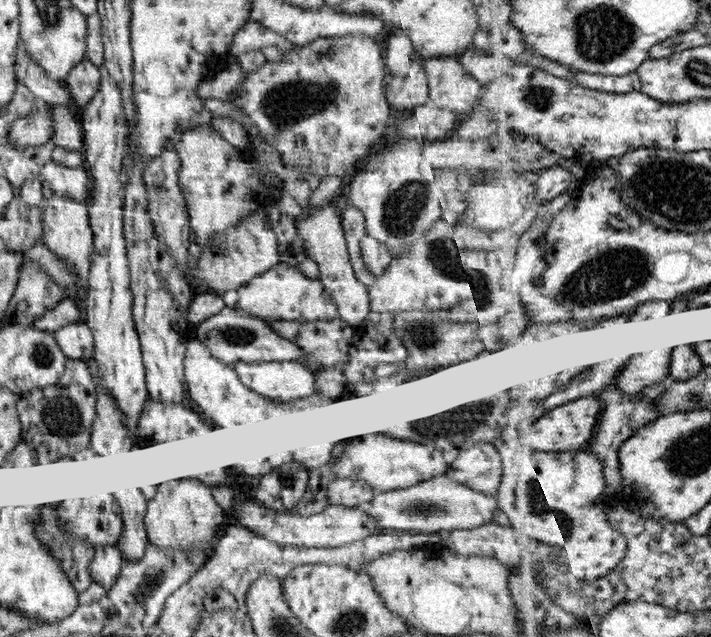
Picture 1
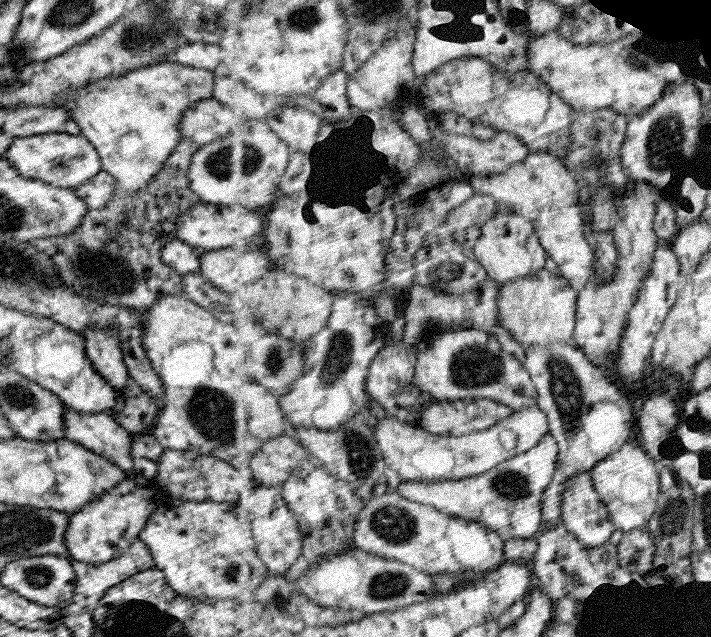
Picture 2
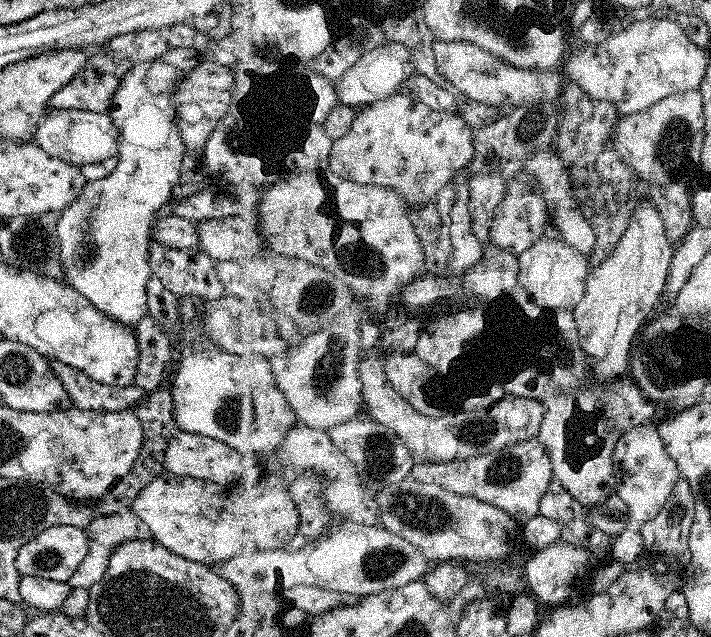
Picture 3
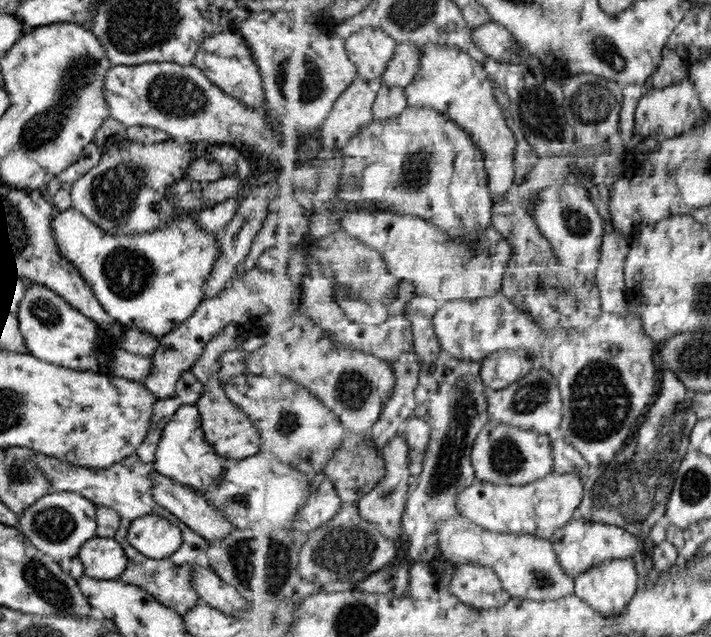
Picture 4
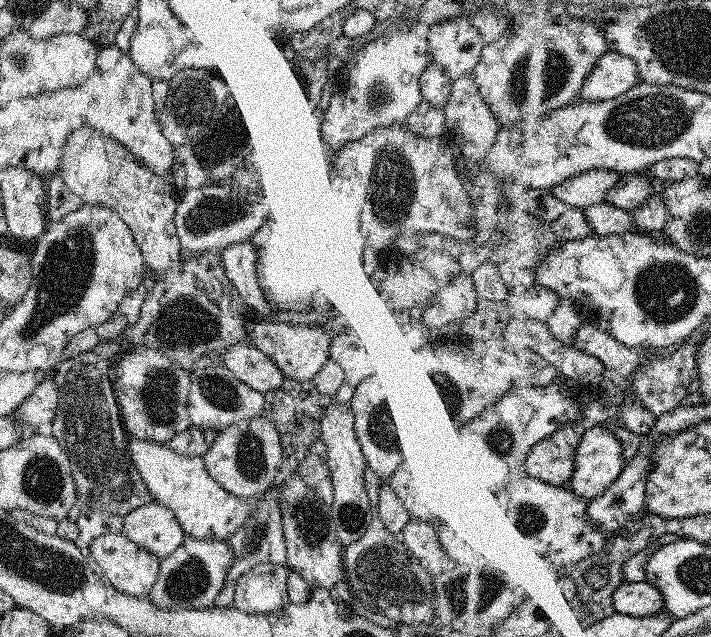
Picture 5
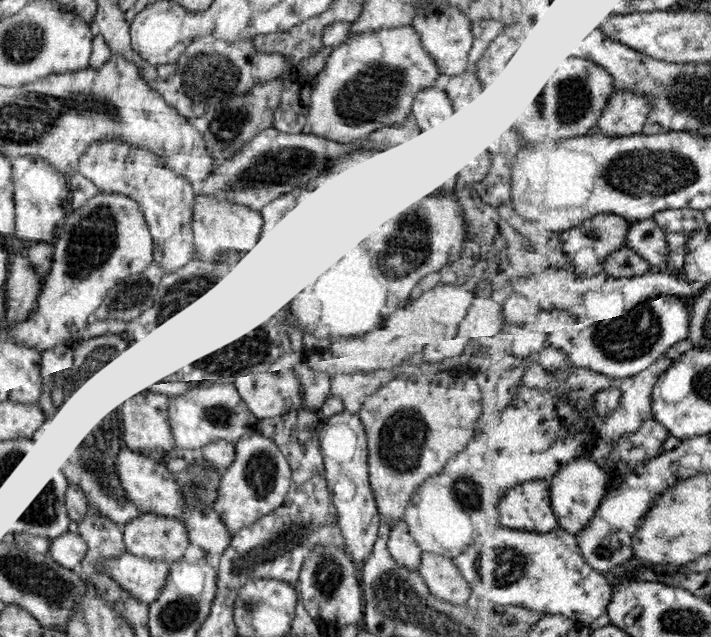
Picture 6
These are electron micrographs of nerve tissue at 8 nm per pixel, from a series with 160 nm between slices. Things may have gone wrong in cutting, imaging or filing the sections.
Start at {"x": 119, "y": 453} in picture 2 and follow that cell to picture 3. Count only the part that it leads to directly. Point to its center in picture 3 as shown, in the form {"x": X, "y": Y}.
{"x": 86, "y": 395}

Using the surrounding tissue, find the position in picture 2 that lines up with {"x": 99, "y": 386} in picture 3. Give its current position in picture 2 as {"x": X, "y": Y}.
{"x": 93, "y": 411}

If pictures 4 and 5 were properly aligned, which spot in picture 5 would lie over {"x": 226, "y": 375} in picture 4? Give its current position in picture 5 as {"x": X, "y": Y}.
{"x": 568, "y": 392}

